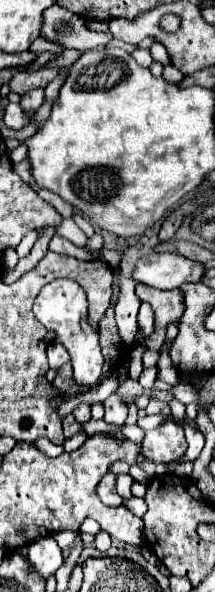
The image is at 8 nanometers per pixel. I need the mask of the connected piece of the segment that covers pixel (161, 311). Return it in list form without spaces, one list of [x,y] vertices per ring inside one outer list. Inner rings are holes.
[[[137,285],[135,293],[141,301],[149,303],[155,313],[155,331],[153,335],[145,341],[149,349],[159,351],[161,341],[165,339],[167,325],[183,315],[183,293],[179,289],[171,291],[161,291],[161,289],[151,289],[147,285]]]

